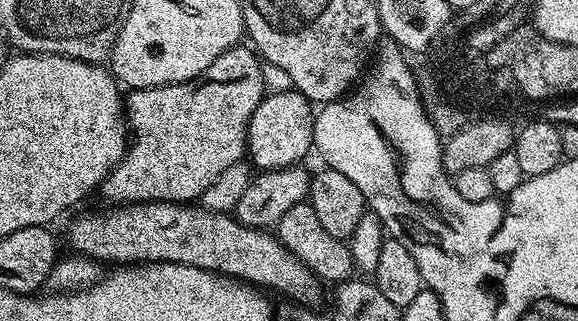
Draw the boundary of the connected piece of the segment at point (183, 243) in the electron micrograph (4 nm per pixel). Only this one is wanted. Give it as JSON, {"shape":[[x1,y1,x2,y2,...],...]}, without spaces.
{"shape":[[149,202,103,206,100,212,87,212,84,216,77,217,67,232,67,240,71,243,72,253,87,256,90,260,102,262,104,265,111,264,107,266,130,266,140,262,188,264,265,290,271,288,303,304,316,303,315,300,321,294,319,278,289,251,274,233,266,229,247,227,226,212,209,212,202,206,192,206,190,203]]}

